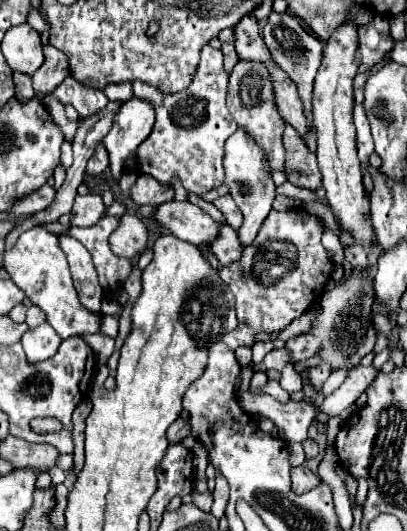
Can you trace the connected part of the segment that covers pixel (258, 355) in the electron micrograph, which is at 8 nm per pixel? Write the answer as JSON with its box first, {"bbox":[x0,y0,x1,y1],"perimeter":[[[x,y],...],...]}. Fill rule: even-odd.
{"bbox":[252,342,274,364],"perimeter":[[[256,342],[256,344],[252,346],[252,362],[254,362],[254,364],[260,364],[262,358],[264,358],[272,348],[274,348],[272,342]]]}

